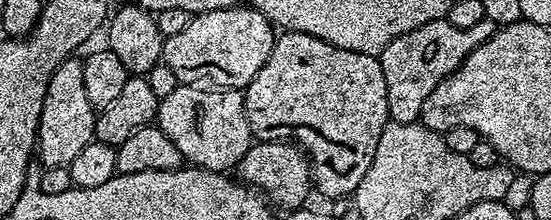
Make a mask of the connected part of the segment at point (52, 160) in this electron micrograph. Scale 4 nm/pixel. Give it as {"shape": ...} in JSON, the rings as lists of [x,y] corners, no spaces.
{"shape":[[[73,57],[58,65],[54,77],[50,77],[50,85],[42,101],[40,124],[36,130],[38,158],[45,167],[67,167],[82,149],[86,149],[88,143],[93,142],[98,111],[90,105],[90,97],[86,97],[83,72],[83,62]]]}

